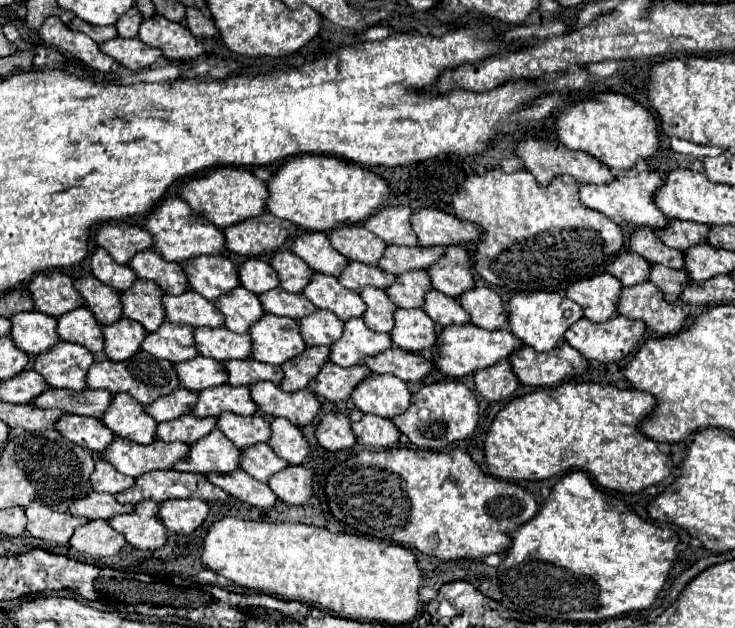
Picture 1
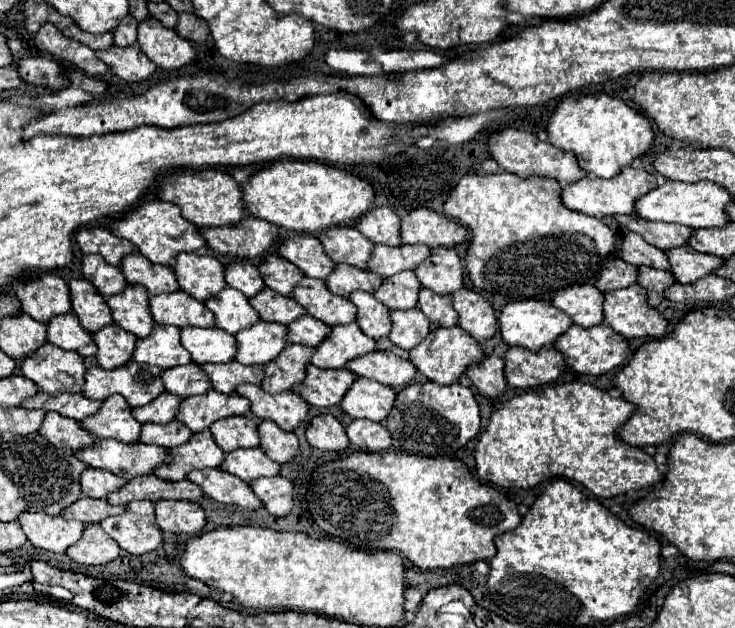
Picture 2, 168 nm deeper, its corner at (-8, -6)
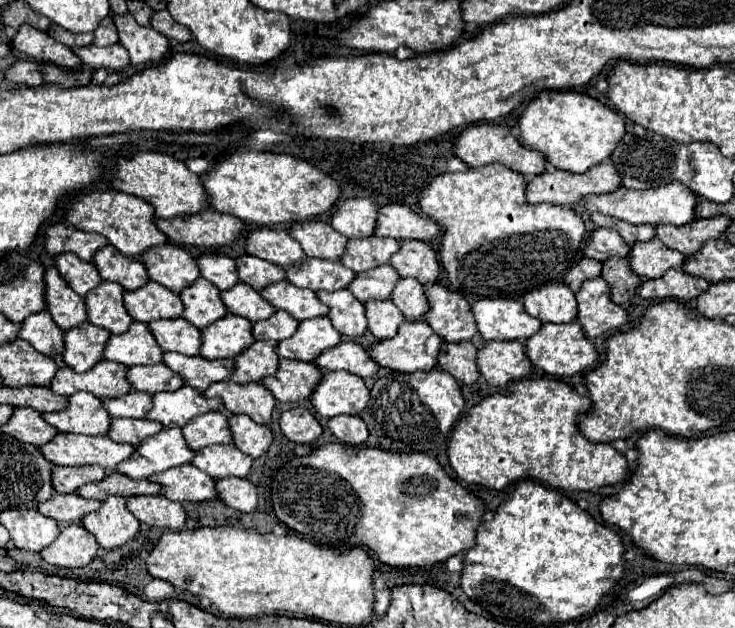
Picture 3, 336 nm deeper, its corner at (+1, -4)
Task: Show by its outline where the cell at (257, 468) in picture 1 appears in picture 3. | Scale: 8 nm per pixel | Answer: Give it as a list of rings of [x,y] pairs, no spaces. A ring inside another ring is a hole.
[[[224,444],[224,446],[206,446],[196,452],[192,464],[206,474],[214,476],[216,480],[228,478],[228,476],[238,476],[246,478],[250,468],[252,468],[252,458],[238,452],[234,444]]]

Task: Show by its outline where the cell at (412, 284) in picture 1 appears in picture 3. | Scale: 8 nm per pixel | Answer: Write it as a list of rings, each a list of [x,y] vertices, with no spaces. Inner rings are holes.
[[[390,264],[372,268],[370,272],[356,274],[356,278],[350,282],[348,290],[362,302],[368,300],[390,300],[394,292],[394,284],[400,280],[398,272]]]

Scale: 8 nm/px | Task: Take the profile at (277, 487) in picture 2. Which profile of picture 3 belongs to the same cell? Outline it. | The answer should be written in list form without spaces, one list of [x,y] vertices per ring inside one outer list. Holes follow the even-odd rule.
[[[248,478],[216,480],[216,488],[222,502],[240,512],[254,512],[258,508],[258,488]]]

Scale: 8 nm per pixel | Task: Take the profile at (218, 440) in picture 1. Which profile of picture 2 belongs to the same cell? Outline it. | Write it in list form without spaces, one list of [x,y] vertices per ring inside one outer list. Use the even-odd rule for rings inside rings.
[[[209,430],[197,432],[191,436],[189,442],[169,448],[167,460],[159,464],[153,474],[161,480],[183,480],[187,472],[191,470],[203,470],[203,468],[219,468],[223,462],[223,450],[215,444]]]

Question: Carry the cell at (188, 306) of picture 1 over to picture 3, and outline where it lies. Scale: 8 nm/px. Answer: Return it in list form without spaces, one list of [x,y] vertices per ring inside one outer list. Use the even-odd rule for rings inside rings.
[[[158,282],[144,284],[138,290],[126,292],[126,310],[138,322],[162,320],[162,318],[180,318],[184,314],[184,304],[178,294],[162,288]]]

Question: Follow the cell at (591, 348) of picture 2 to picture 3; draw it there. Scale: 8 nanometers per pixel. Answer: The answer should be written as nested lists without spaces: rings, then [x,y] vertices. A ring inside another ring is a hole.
[[[578,322],[570,324],[544,324],[538,334],[534,334],[526,342],[526,354],[532,360],[532,364],[540,370],[544,370],[550,376],[572,376],[576,372],[592,370],[600,364],[600,354],[596,346],[586,338],[582,332],[582,326]]]

